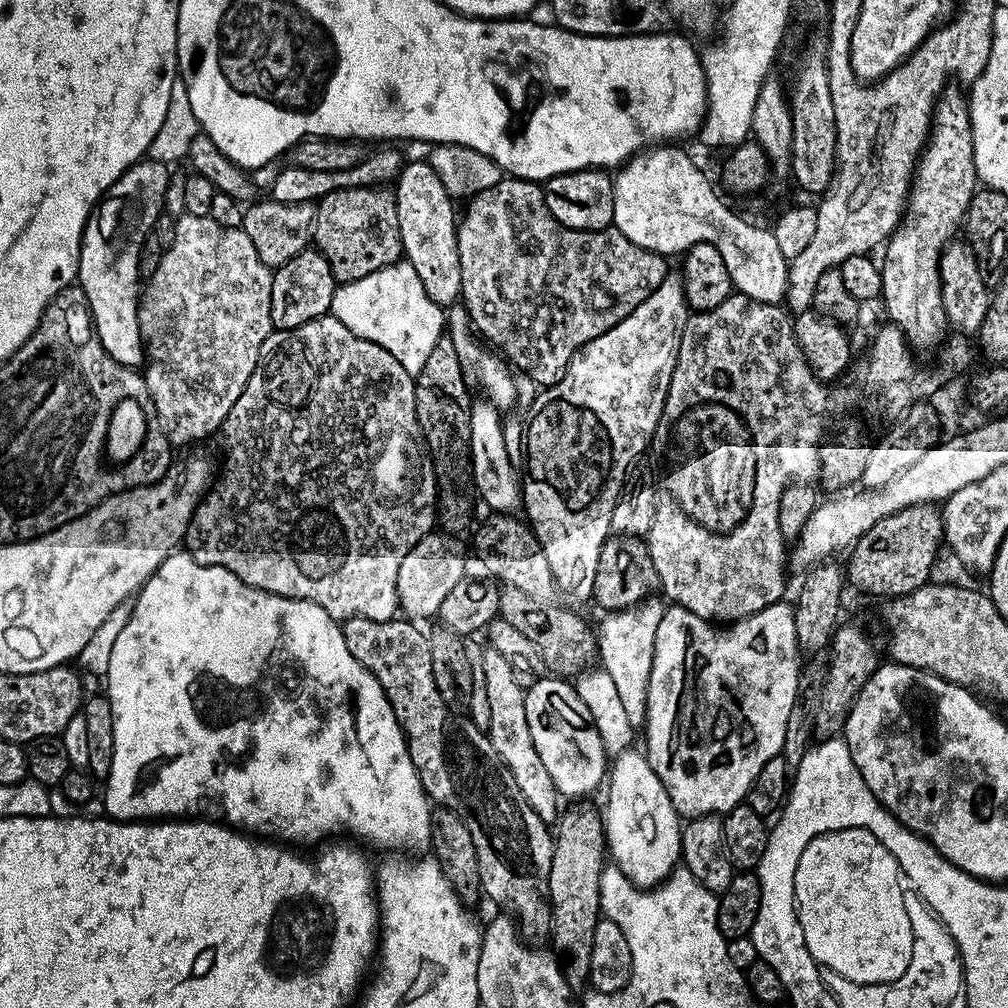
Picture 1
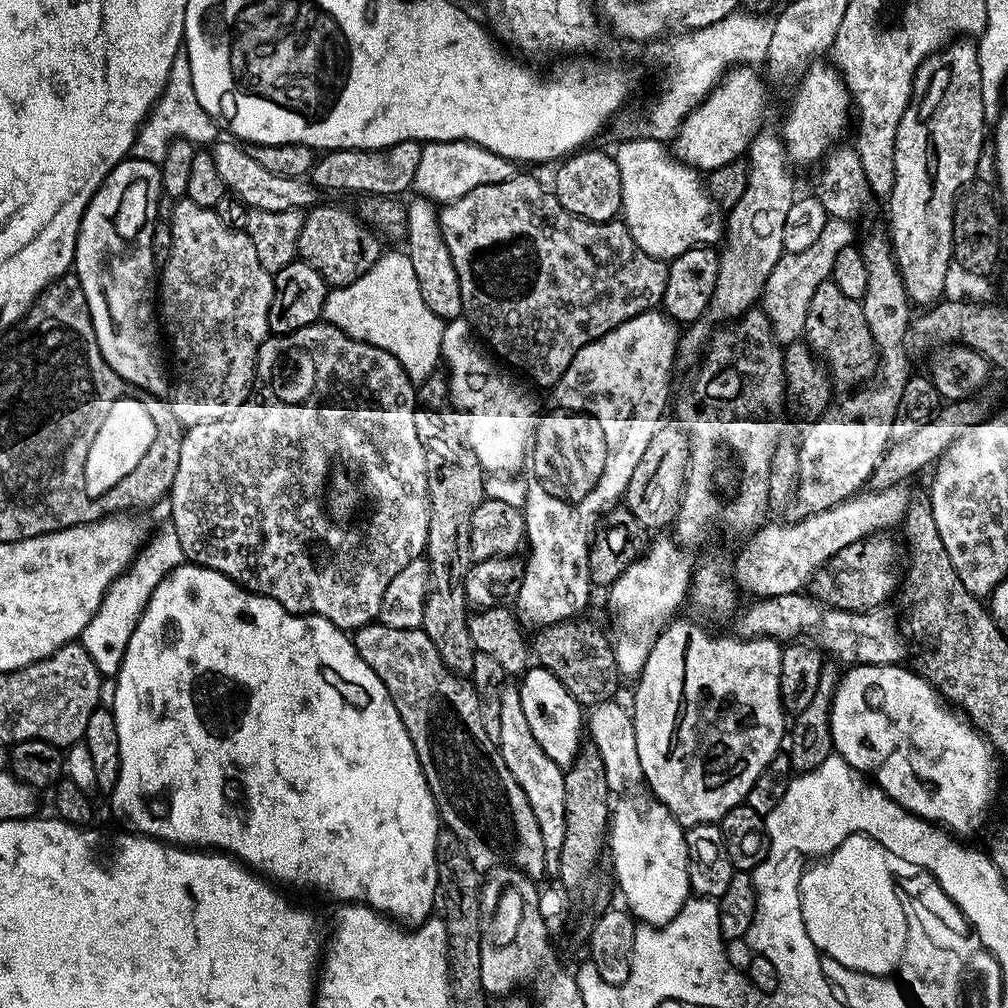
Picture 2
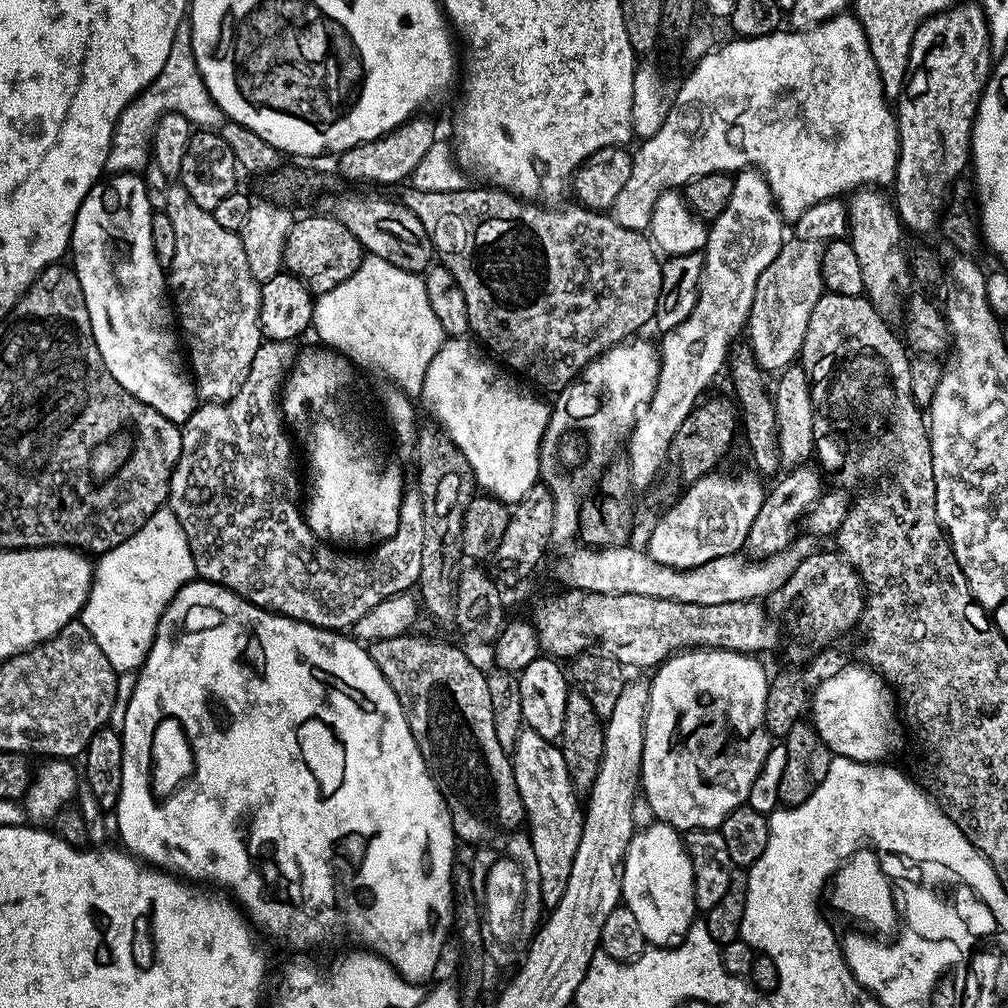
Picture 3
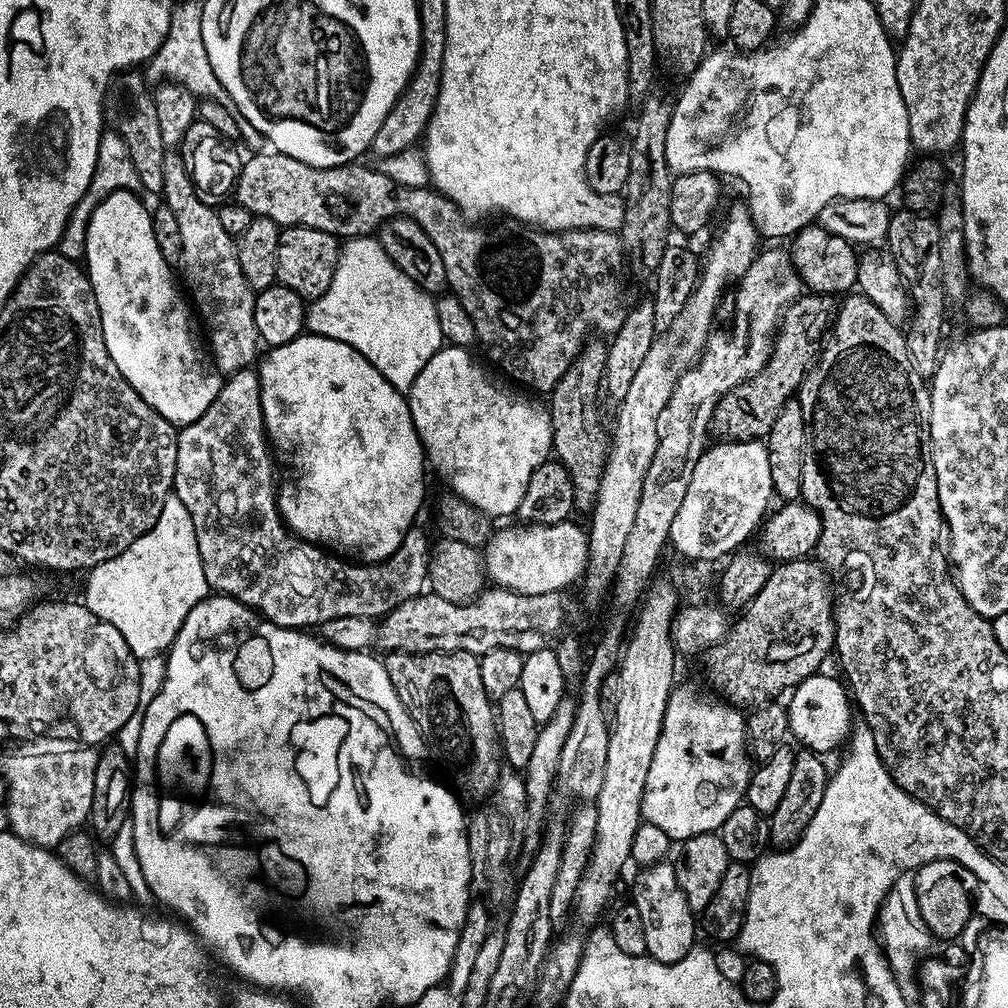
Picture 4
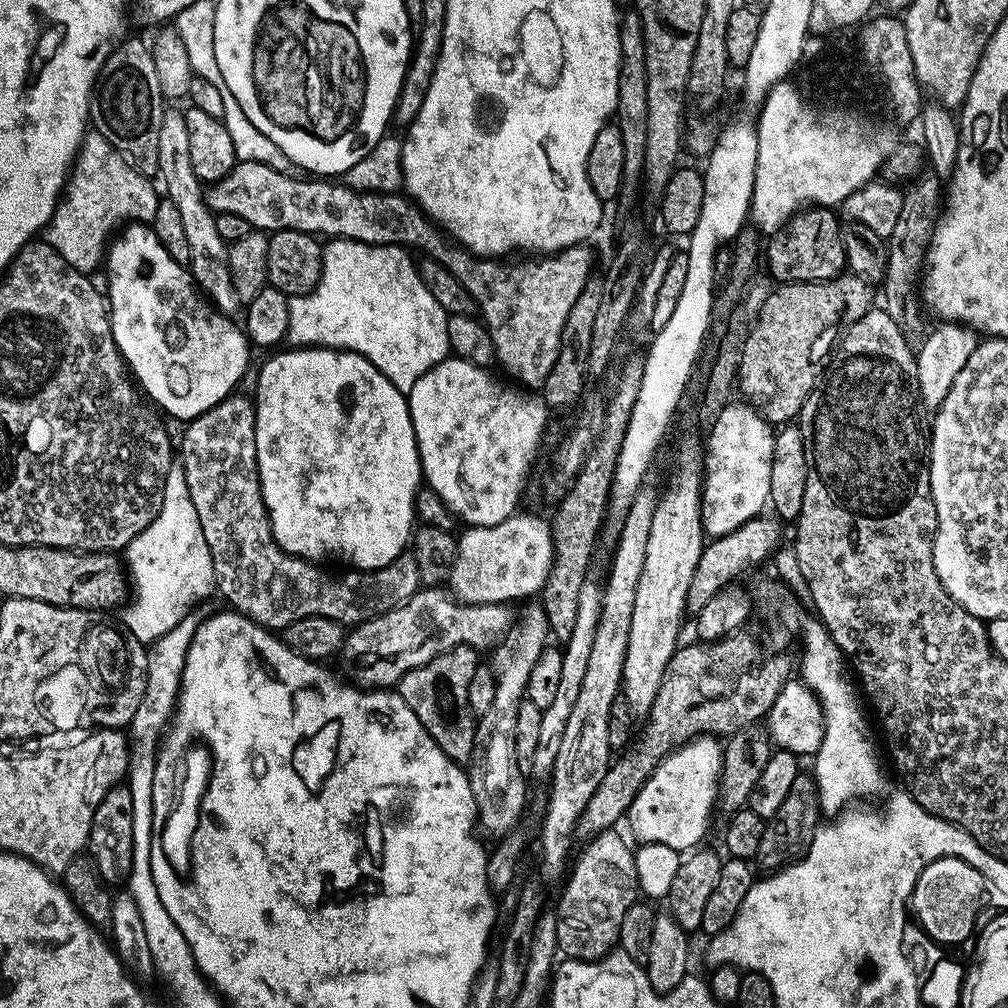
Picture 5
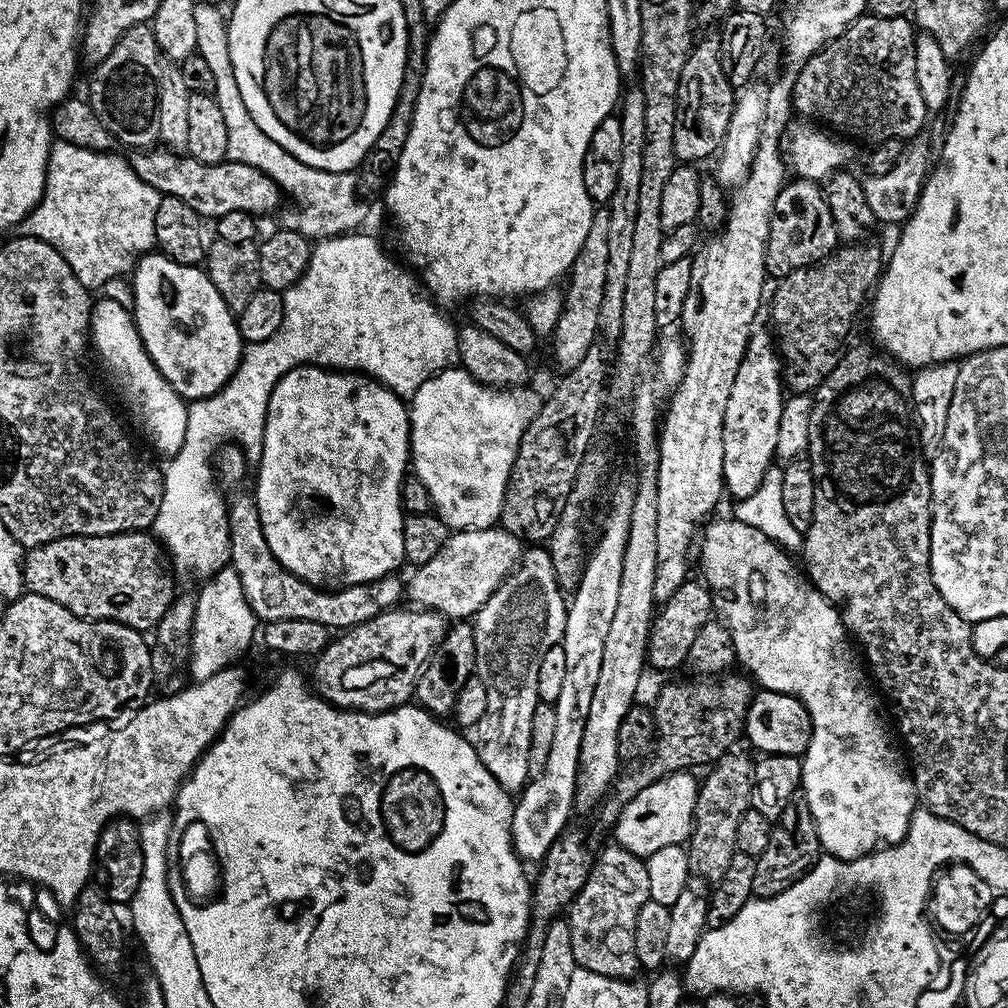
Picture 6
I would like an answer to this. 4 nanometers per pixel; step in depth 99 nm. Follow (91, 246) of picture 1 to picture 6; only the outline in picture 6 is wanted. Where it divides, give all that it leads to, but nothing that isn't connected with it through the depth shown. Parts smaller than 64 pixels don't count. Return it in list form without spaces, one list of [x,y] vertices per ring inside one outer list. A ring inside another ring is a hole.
[[[149,254],[136,261],[130,279],[132,300],[136,303],[136,329],[158,370],[186,402],[214,395],[235,374],[246,345],[240,338],[236,316],[226,302],[222,302],[222,294],[218,294],[214,282],[210,282],[207,271],[200,266],[180,265],[163,254]]]

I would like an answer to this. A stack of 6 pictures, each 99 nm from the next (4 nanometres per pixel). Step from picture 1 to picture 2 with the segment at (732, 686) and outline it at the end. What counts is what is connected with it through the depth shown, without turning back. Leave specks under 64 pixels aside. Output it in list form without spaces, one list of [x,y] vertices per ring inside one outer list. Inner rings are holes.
[[[673,619],[661,631],[660,637],[654,642],[650,654],[646,658],[646,666],[635,681],[636,693],[632,696],[630,711],[634,722],[634,734],[638,738],[638,762],[642,762],[643,783],[648,784],[647,791],[656,799],[661,800],[674,814],[674,818],[685,829],[693,828],[699,824],[714,824],[725,816],[734,806],[745,803],[748,799],[750,786],[754,786],[757,778],[763,774],[773,758],[781,751],[786,740],[786,713],[784,701],[780,699],[780,654],[782,648],[775,640],[741,640],[735,634],[729,636],[711,636],[703,632],[696,624],[688,620]]]

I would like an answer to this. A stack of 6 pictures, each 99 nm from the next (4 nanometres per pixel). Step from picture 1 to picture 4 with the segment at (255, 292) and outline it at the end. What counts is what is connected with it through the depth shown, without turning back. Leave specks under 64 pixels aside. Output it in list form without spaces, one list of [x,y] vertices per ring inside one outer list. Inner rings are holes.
[[[179,151],[166,152],[162,162],[162,178],[162,200],[174,212],[182,238],[178,276],[195,311],[196,308],[200,311],[200,316],[208,327],[208,344],[212,347],[213,358],[216,359],[215,371],[231,374],[240,368],[249,367],[253,363],[251,360],[257,359],[258,337],[254,326],[256,297],[246,278],[242,278],[242,266],[238,266],[236,257],[235,239],[226,234],[226,230],[222,230],[216,208],[200,200],[200,193],[192,185],[192,179],[184,165],[184,157]]]

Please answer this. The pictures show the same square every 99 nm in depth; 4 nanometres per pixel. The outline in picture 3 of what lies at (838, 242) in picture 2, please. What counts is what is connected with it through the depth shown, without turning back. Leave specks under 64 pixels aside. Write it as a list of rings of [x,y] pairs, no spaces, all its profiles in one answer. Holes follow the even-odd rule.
[[[785,239],[782,250],[778,250],[778,258],[774,258],[758,278],[746,325],[746,340],[757,366],[765,373],[779,373],[800,355],[810,314],[814,314],[818,298],[826,291],[822,278],[824,249],[825,245],[818,242]]]

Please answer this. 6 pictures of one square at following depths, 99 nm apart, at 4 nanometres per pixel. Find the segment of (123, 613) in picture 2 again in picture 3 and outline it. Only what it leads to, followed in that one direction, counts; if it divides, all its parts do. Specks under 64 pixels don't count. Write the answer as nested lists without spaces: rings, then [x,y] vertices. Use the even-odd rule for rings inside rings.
[[[159,508],[126,542],[95,561],[90,594],[78,622],[90,630],[117,674],[135,673],[156,641],[156,627],[166,606],[182,586],[195,579],[194,558],[178,518],[171,508]]]

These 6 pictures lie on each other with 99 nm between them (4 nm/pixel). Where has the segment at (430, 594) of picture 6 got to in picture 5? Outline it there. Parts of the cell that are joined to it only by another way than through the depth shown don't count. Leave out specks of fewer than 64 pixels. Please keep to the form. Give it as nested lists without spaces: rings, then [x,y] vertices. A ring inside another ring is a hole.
[[[513,514],[510,518],[506,518],[494,526],[482,526],[481,528],[468,526],[463,529],[464,533],[459,533],[456,542],[456,561],[452,563],[452,574],[450,577],[450,591],[457,600],[462,600],[465,604],[508,604],[513,602],[512,600],[522,599],[523,596],[532,596],[535,592],[537,595],[543,589],[546,578],[550,574],[550,566],[552,565],[552,530],[547,519],[539,520],[536,516],[520,515]]]

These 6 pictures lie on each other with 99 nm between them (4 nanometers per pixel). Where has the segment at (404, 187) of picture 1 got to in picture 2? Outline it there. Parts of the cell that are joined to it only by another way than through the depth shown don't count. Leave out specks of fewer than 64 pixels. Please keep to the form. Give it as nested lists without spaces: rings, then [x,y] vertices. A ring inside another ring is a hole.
[[[413,198],[407,201],[408,234],[406,254],[414,266],[414,278],[418,278],[418,290],[422,290],[422,302],[434,310],[434,314],[445,322],[457,319],[463,313],[462,290],[458,282],[458,270],[446,250],[446,242],[440,229],[440,213],[437,205],[428,199]]]

